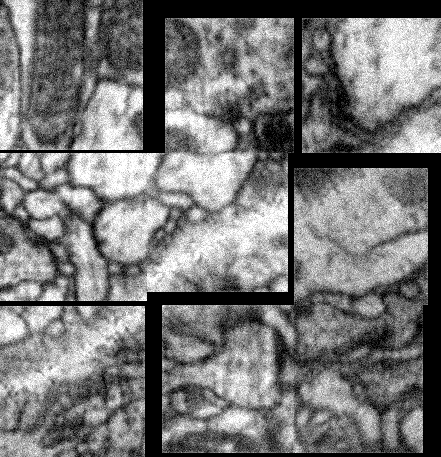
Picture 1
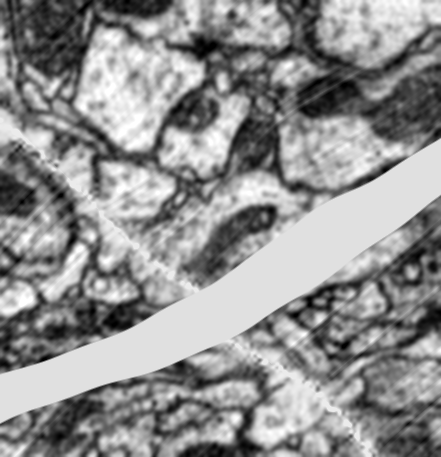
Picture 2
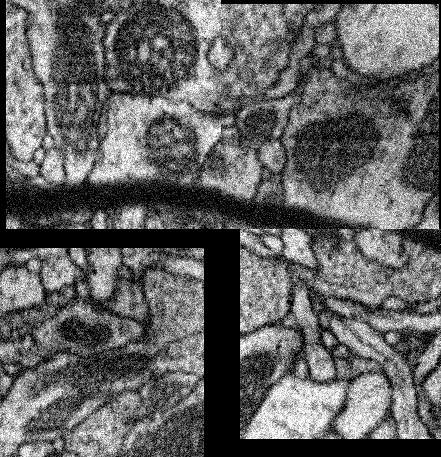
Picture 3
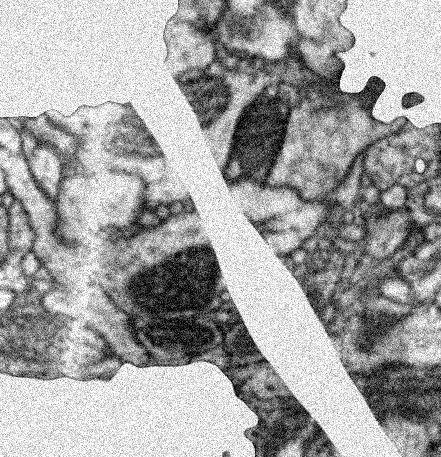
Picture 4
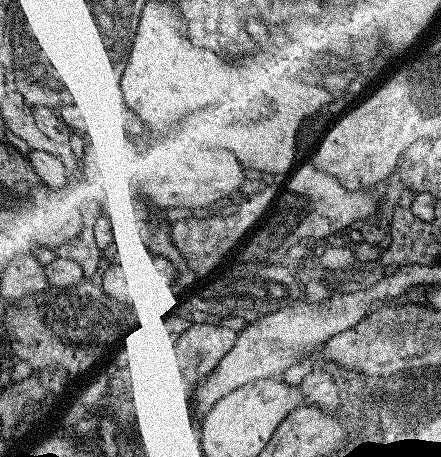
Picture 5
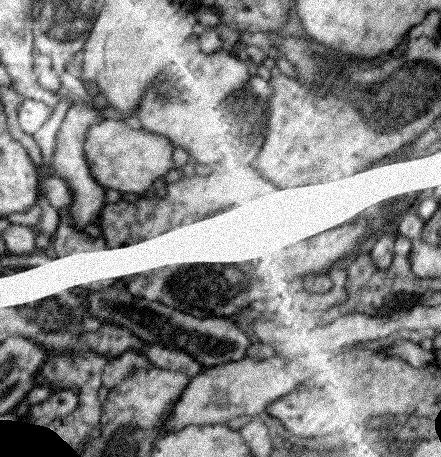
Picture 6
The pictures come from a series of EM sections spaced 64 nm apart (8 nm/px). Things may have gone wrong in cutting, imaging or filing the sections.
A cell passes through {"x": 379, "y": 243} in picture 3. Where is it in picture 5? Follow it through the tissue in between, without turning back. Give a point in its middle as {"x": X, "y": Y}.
{"x": 366, "y": 253}

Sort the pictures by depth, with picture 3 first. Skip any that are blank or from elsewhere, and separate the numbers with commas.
3, 1, 2, 6, 5, 4

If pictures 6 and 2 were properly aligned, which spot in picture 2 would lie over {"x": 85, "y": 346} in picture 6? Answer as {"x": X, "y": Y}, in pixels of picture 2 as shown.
{"x": 130, "y": 400}

